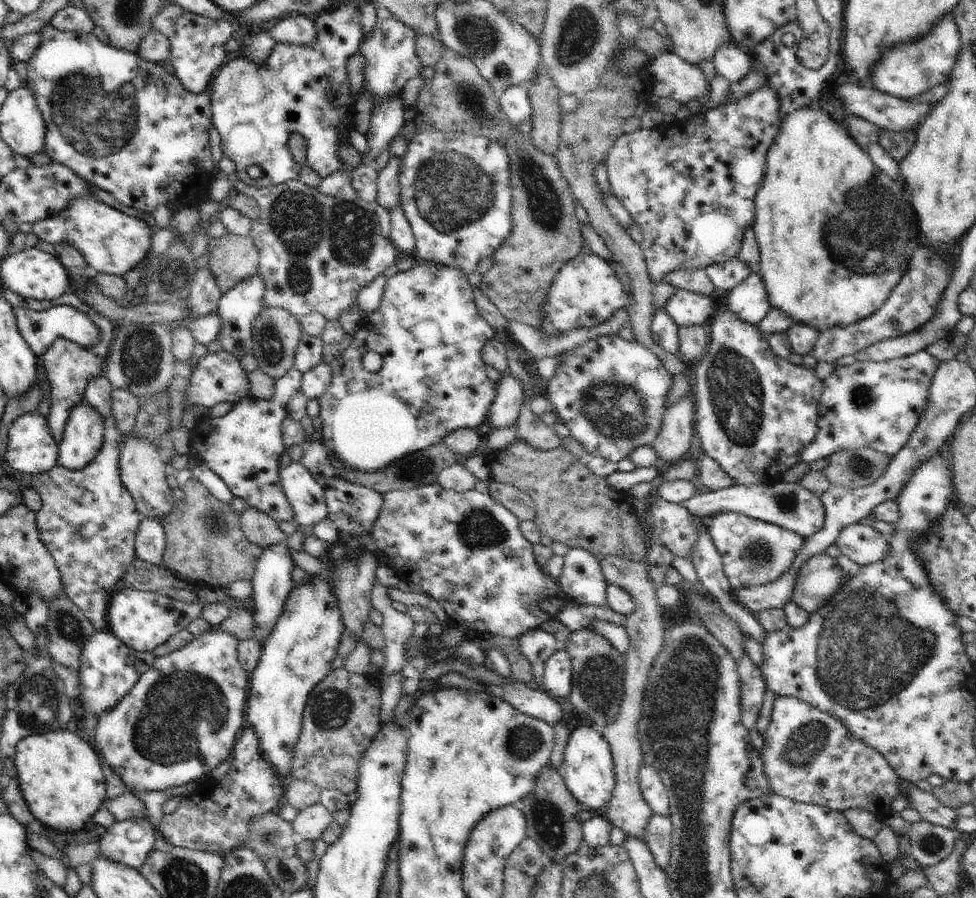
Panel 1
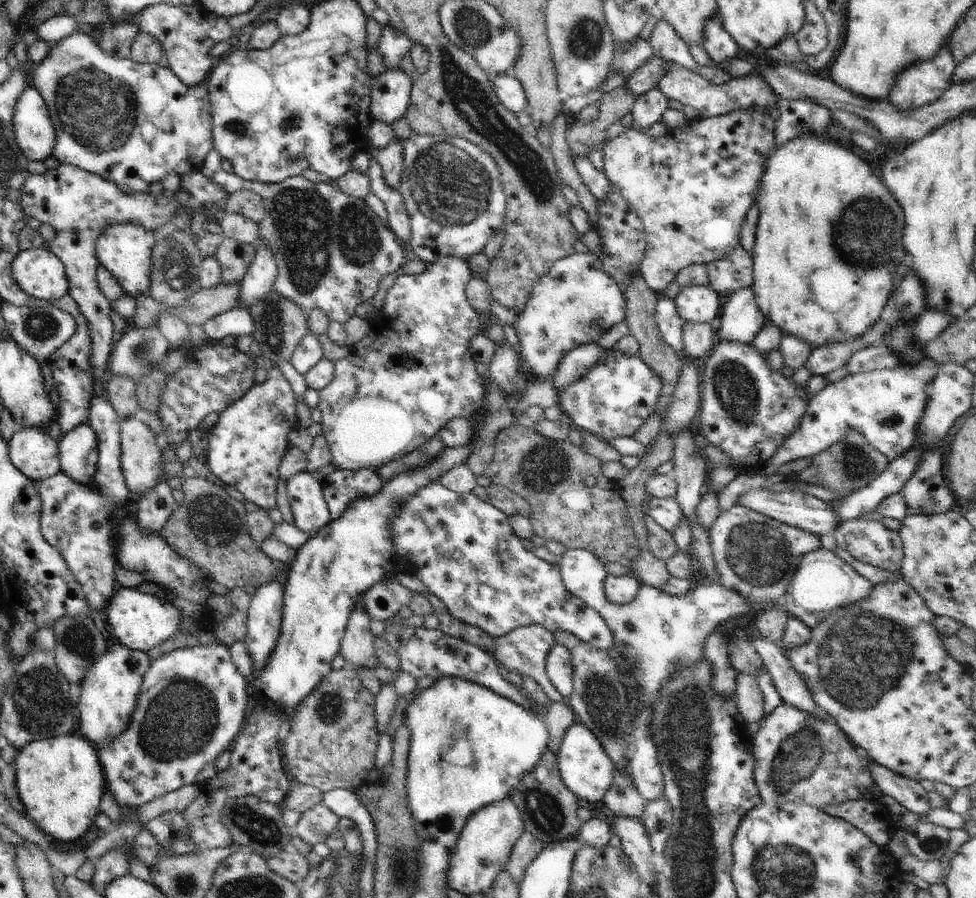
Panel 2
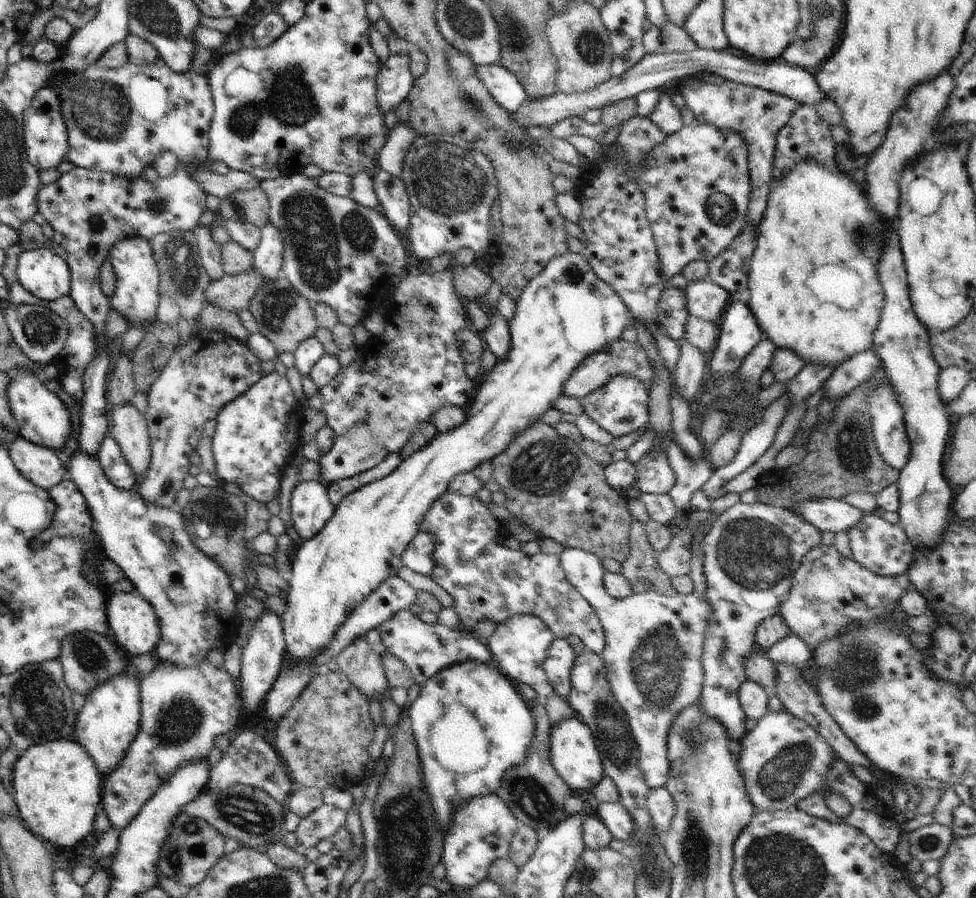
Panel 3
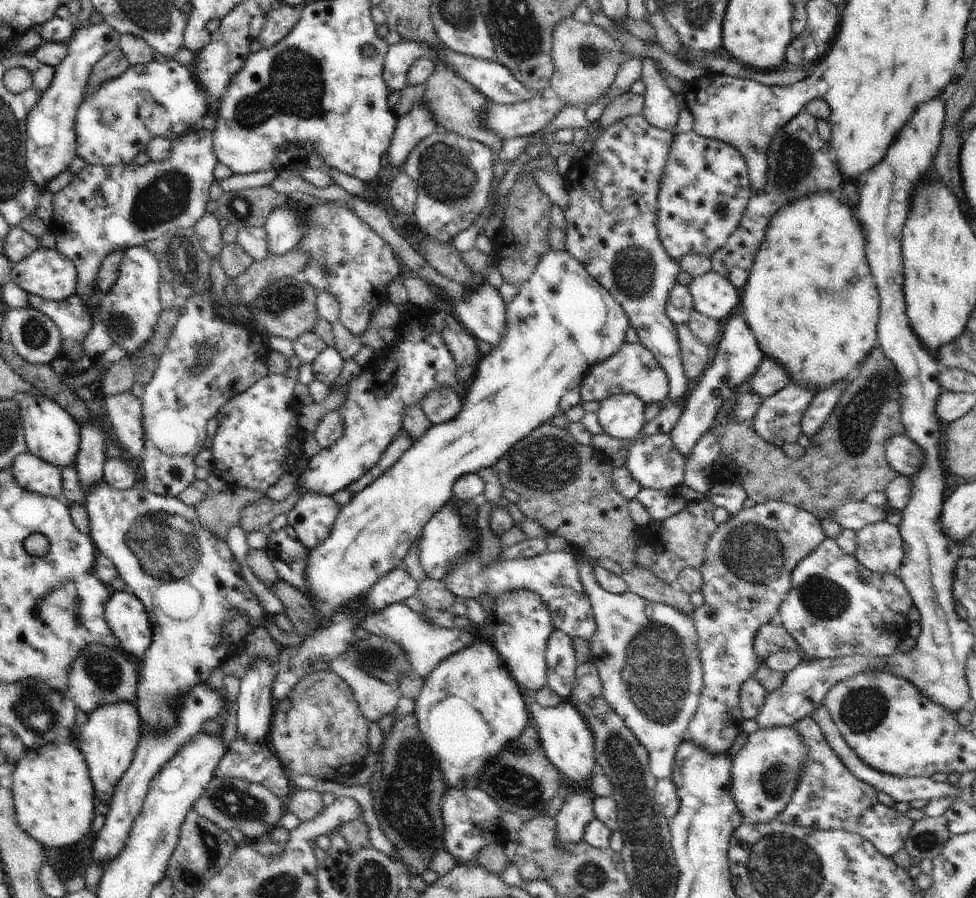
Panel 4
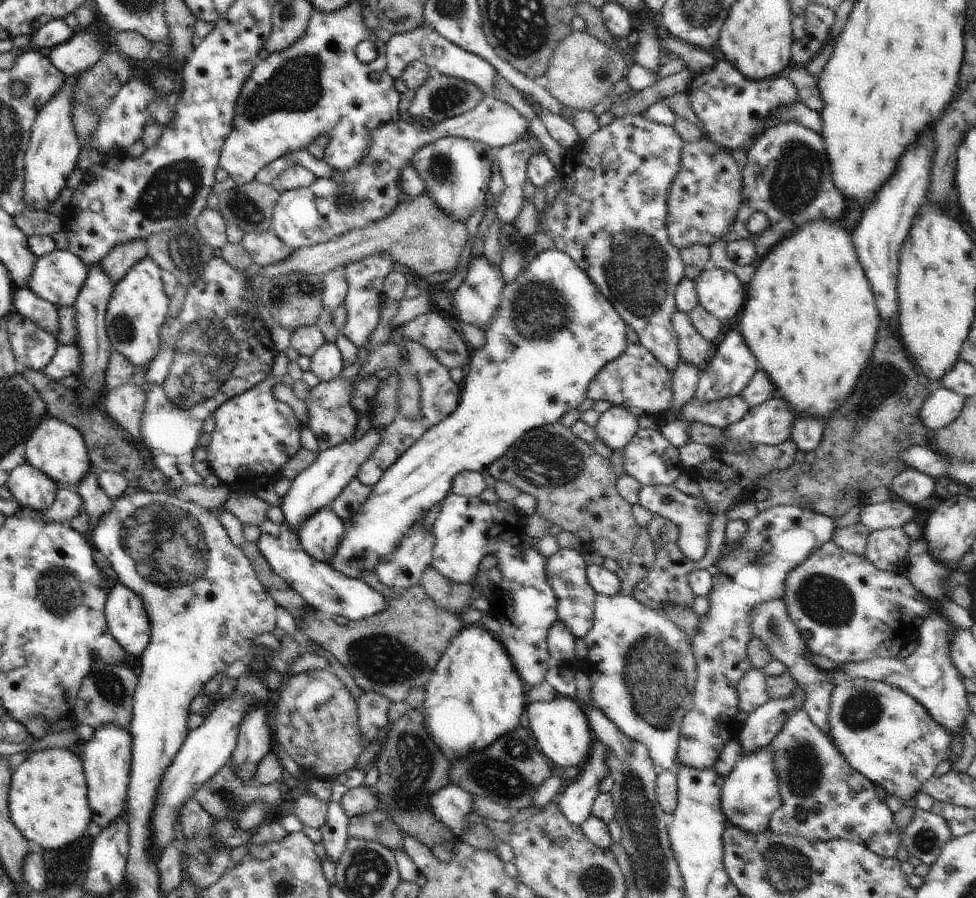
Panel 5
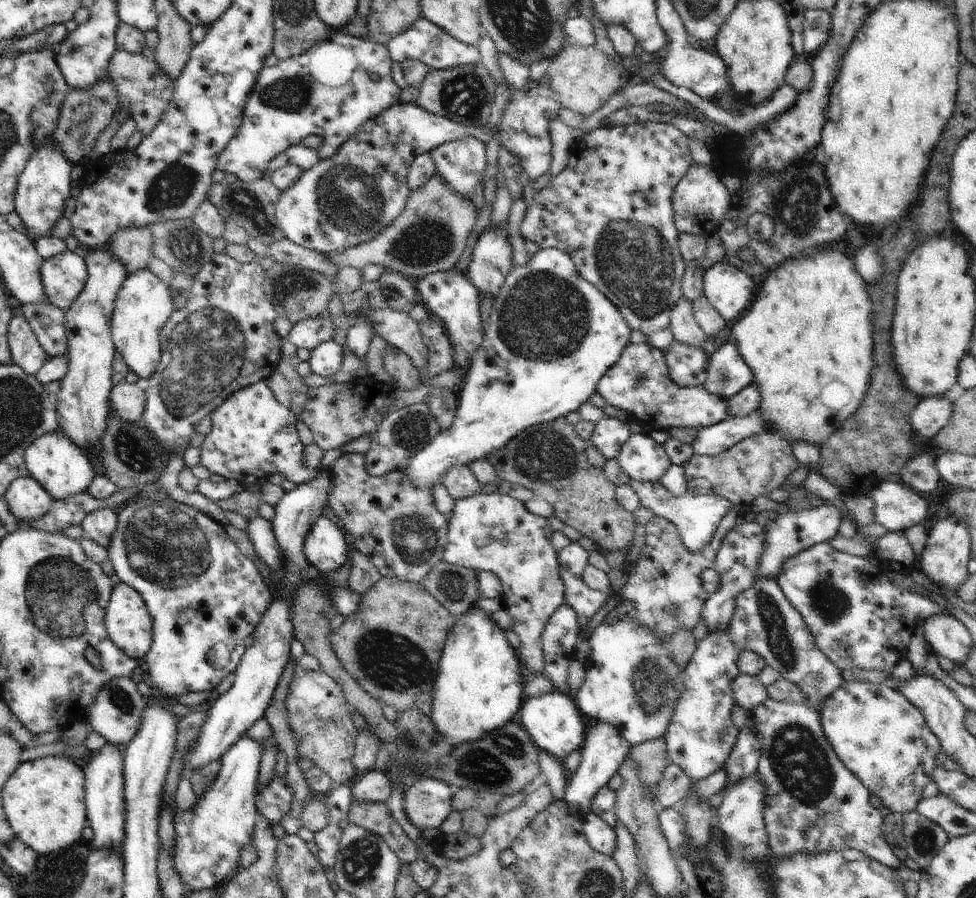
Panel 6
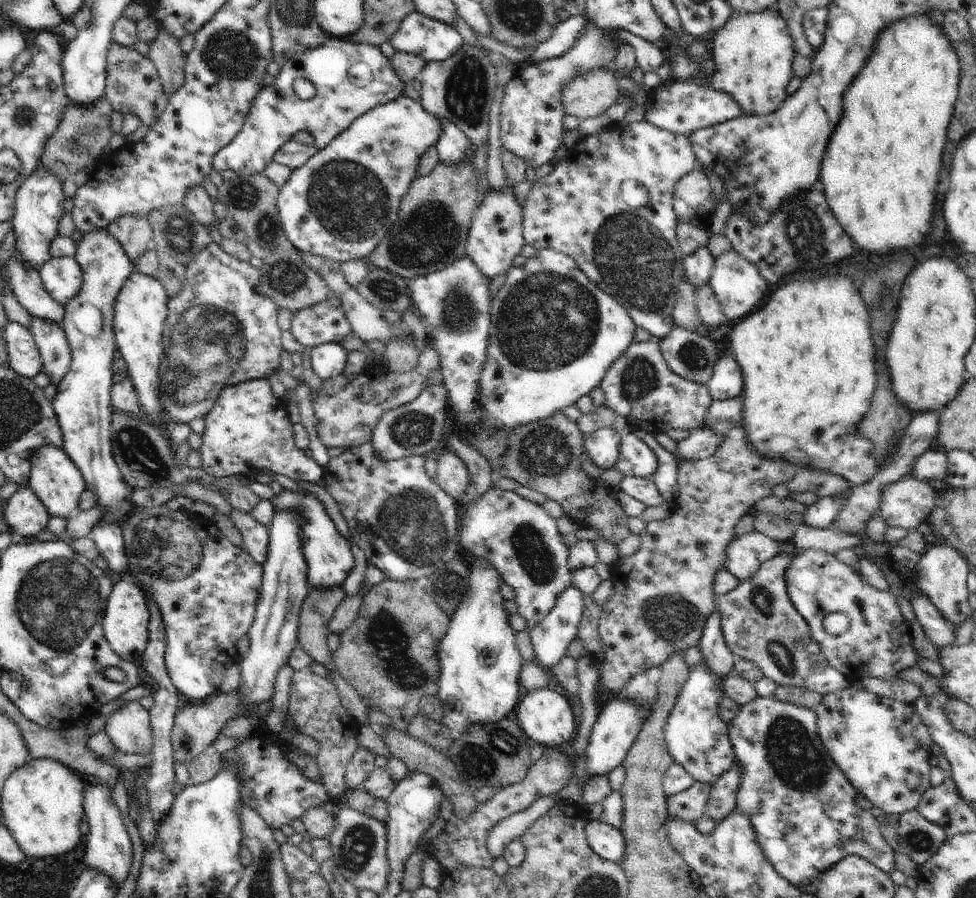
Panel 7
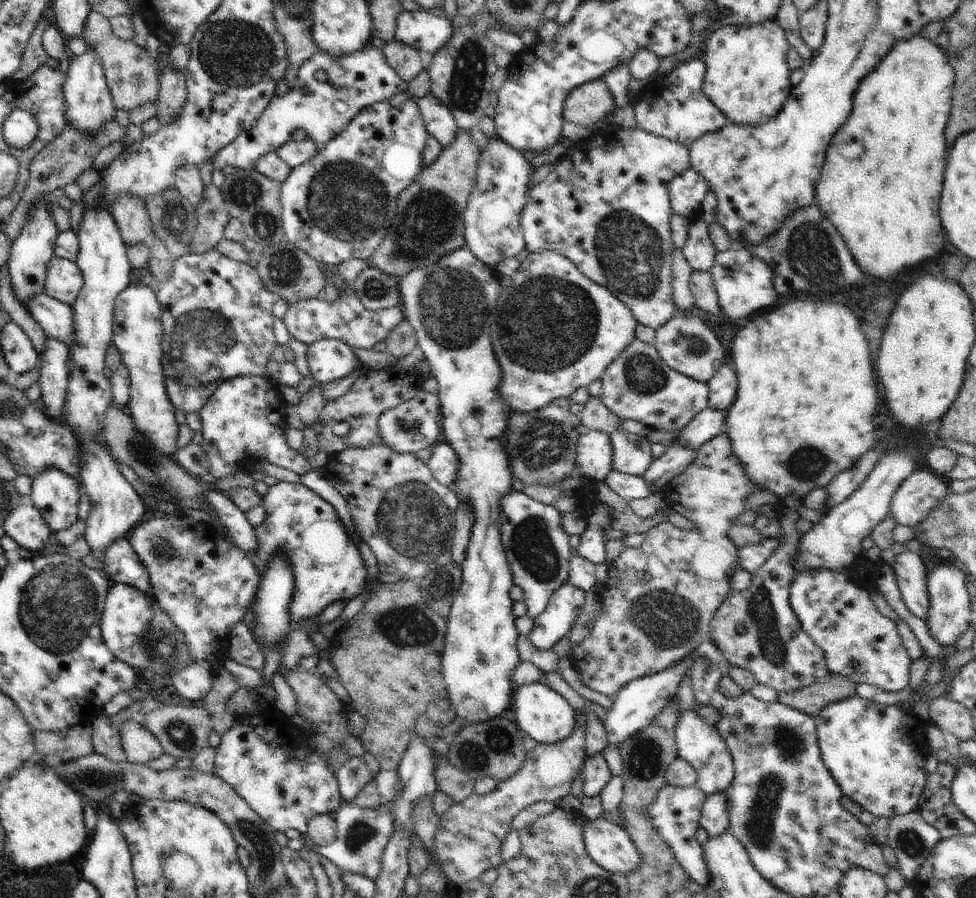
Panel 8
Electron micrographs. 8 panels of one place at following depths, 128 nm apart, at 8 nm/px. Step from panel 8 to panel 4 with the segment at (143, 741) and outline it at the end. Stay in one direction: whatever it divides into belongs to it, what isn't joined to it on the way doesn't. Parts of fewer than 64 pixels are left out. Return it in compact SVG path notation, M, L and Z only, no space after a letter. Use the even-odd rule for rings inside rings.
M88 644L70 668L70 676L68 676L70 682L68 682L66 695L84 714L92 714L96 708L108 706L108 704L118 704L118 702L132 704L136 699L138 676L139 672L134 668L134 664L119 648Z

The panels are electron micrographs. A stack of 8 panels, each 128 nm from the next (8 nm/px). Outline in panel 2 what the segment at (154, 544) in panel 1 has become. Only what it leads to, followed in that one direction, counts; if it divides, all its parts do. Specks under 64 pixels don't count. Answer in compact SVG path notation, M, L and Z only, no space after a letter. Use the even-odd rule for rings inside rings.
M164 467L160 470L158 484L140 496L138 500L138 524L144 530L150 530L152 534L160 534L166 521L174 512L174 500L172 488L167 483L168 476L165 475Z

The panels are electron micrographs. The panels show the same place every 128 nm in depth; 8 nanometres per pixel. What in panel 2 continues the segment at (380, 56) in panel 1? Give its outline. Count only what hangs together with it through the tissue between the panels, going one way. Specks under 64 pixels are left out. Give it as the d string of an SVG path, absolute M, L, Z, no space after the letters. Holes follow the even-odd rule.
M392 25L383 26L382 34L377 42L378 54L384 58L386 70L399 68L400 60L411 51L413 42Z

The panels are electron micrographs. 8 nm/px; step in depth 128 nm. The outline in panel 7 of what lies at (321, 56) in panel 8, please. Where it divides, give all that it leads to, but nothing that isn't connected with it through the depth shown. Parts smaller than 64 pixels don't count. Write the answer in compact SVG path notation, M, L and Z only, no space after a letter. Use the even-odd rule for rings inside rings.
M329 38L324 44L291 58L281 66L278 76L266 84L254 98L242 130L214 155L212 168L217 172L234 170L238 176L260 174L273 160L276 150L300 131L310 132L314 146L322 150L350 128L356 118L396 100L405 91L405 82L396 76L380 47L338 38ZM296 78L310 80L316 95L309 100L298 98L292 88Z

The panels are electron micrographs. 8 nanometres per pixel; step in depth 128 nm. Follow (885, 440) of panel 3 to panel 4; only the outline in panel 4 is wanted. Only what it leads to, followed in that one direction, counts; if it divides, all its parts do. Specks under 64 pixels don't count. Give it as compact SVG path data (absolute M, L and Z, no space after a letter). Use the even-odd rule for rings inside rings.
M905 434L892 436L886 442L886 460L899 475L913 475L922 470L924 450Z

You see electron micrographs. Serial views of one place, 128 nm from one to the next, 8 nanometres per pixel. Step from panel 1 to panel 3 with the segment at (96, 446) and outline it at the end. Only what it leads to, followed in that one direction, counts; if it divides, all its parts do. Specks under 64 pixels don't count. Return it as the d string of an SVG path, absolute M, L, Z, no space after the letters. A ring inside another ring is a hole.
M74 452L68 468L66 477L74 482L88 503L92 530L102 550L114 564L120 566L125 578L132 582L134 592L144 597L160 620L160 642L149 653L150 656L160 664L170 662L180 668L198 668L206 660L208 652L216 649L225 650L236 644L236 633L241 623L241 616L236 612L240 596L232 590L233 579L224 572L224 568L194 546L184 526L184 514L172 510L171 506L164 508L148 504L140 496L137 488L116 488L108 482L97 456Z

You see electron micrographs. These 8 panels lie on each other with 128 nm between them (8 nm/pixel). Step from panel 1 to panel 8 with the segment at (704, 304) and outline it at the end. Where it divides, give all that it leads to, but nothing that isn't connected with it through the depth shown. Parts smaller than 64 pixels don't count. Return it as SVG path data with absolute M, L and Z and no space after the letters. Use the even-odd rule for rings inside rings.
M732 247L717 253L709 272L714 280L721 312L732 319L752 318L762 312L764 308L774 306L778 300L772 268L764 260L756 258L747 247Z

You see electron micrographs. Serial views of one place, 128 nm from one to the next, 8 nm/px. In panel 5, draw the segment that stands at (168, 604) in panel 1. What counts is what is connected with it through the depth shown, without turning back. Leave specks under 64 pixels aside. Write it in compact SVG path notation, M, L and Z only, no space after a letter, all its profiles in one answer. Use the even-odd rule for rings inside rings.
M122 583L112 584L105 619L118 644L128 654L141 657L151 639L151 624L140 596Z

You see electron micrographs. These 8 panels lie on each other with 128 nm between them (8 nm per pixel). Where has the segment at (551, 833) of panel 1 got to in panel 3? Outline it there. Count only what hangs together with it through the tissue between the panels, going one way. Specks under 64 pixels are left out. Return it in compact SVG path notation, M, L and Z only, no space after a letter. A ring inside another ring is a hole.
M542 699L529 702L531 713L534 717L534 738L530 742L528 748L528 756L520 766L508 768L502 774L500 780L500 788L495 794L502 797L506 806L510 808L510 812L516 820L534 828L540 838L545 837L550 830L556 828L556 824L560 824L562 820L566 820L569 814L564 811L564 802L568 796L573 795L571 789L558 772L556 772L552 761L550 760L550 722L549 716L543 705Z

